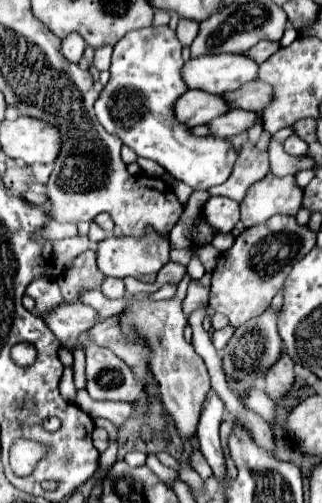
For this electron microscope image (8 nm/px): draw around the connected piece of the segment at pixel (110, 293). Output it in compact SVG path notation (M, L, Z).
M106 277L104 283L102 283L102 293L110 299L120 299L126 295L126 289L124 289L124 281L122 279L116 279L116 277Z

